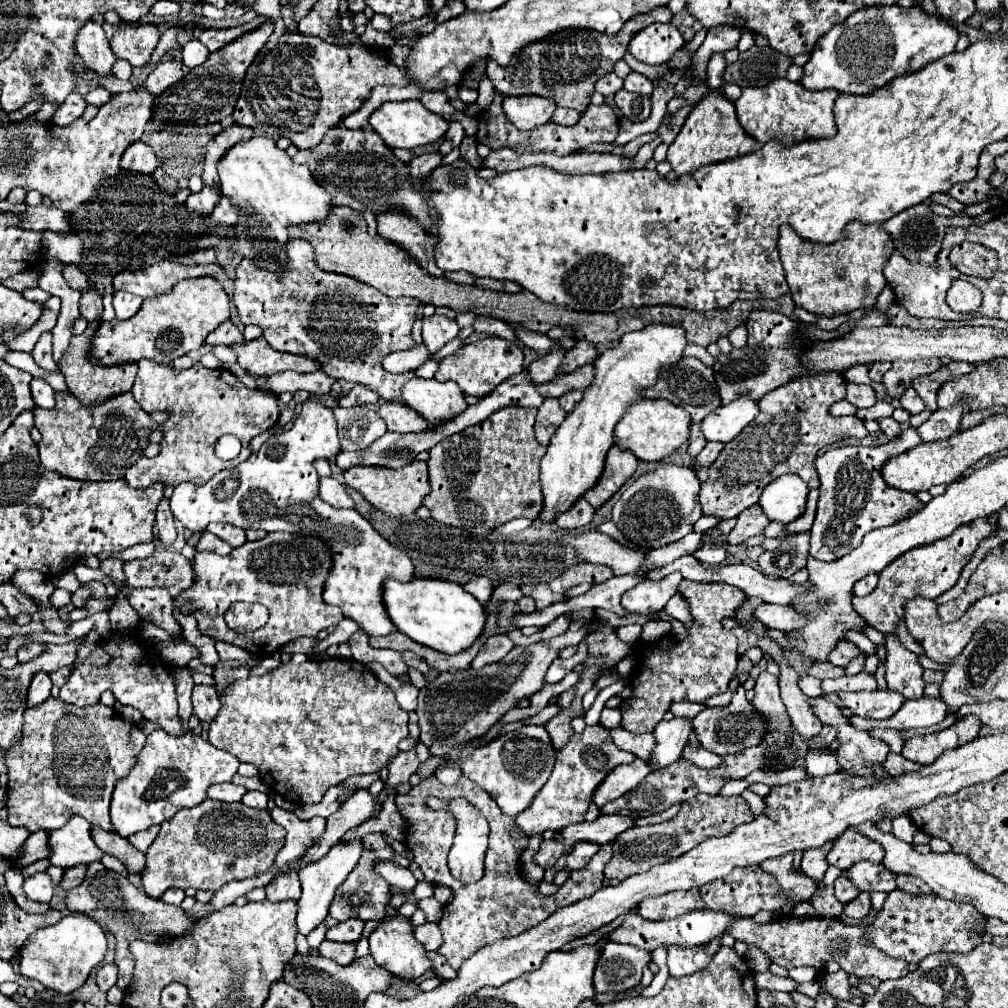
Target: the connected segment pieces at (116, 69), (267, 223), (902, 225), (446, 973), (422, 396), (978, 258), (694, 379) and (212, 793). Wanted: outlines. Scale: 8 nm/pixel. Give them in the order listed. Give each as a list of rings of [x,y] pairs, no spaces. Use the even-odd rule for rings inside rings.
[[[117,60],[115,66],[113,66],[113,74],[119,80],[129,80],[131,78],[131,72],[133,72],[133,66],[129,66],[127,60]]]
[[[253,136],[247,142],[235,144],[219,162],[219,176],[221,176],[221,194],[231,200],[231,204],[239,210],[239,222],[235,224],[235,242],[231,244],[229,252],[231,256],[241,256],[257,262],[259,268],[271,270],[273,274],[281,276],[287,270],[287,250],[285,244],[289,240],[287,228],[297,224],[311,224],[325,220],[333,210],[333,198],[329,192],[325,192],[315,178],[311,176],[307,166],[293,164],[293,160],[287,156],[285,150],[279,150],[275,140],[269,136]],[[245,240],[269,240],[269,242],[281,242],[283,246],[265,246],[265,248],[245,248]]]
[[[917,204],[917,206],[911,206],[909,210],[903,210],[903,214],[897,214],[895,218],[889,218],[887,222],[883,222],[883,230],[889,232],[889,236],[895,242],[897,252],[901,252],[907,260],[911,260],[911,262],[923,262],[925,266],[935,268],[935,258],[939,254],[943,234],[945,234],[945,230],[949,226],[967,228],[967,226],[971,226],[972,224],[985,224],[985,222],[991,222],[991,220],[993,220],[993,214],[991,212],[985,212],[981,216],[975,216],[974,222],[974,217],[969,216],[955,216],[955,218],[937,216],[929,208],[929,204]]]
[[[427,952],[427,958],[431,958],[433,972],[435,972],[441,980],[451,980],[457,975],[457,971],[447,964],[447,960],[445,960],[439,952]]]
[[[411,378],[403,384],[403,402],[429,422],[445,422],[459,416],[465,408],[465,394],[455,382],[435,382]]]
[[[961,242],[951,250],[951,264],[963,274],[989,278],[997,270],[997,254],[973,242]]]
[[[681,358],[679,362],[675,362],[671,366],[663,366],[655,386],[641,390],[641,396],[665,398],[665,400],[685,408],[689,412],[693,424],[701,422],[707,414],[711,414],[719,406],[719,394],[717,394],[717,384],[713,378],[713,368],[705,366],[697,358]]]
[[[231,782],[227,784],[217,784],[209,788],[209,798],[213,800],[221,800],[221,802],[241,802],[241,798],[245,796],[247,788],[245,786],[235,786]]]

